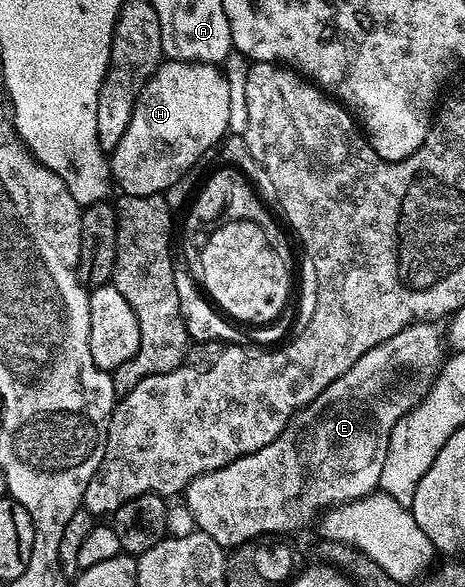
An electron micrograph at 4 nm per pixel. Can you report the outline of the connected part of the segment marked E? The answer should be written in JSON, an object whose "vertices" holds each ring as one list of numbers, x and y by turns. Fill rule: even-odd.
{"vertices":[[416,323,403,329,397,335,393,335,393,339,385,339,385,343,365,351,365,355,361,355,361,359,357,359,357,363,353,363,353,367,349,367,349,371,345,371,345,375,341,375,341,379,329,383,329,387,325,387,325,391,321,391,321,395,317,395,317,399,310,401,304,409,300,409,281,431,281,435,277,435,277,439,273,439,273,443,261,447,256,453,247,453,244,457,237,457,233,463,229,463,217,471,209,471,203,473,197,479,193,479,186,487,185,498,187,497,187,509,191,512,192,519,195,520,194,528,215,540,222,547,234,547,246,541,251,541,254,537,291,535,287,533,291,533,294,529,299,529,302,525,307,524,311,516,313,516,312,519,316,516,315,511,317,509,322,510,376,492,379,489,381,467,385,467,389,435,393,431,393,427,402,419,404,413,408,413,418,401,425,399,425,395,435,382,435,374,439,372,445,360,445,352,443,353,445,345,441,340,440,330,438,333,435,328,436,326,431,323]]}

